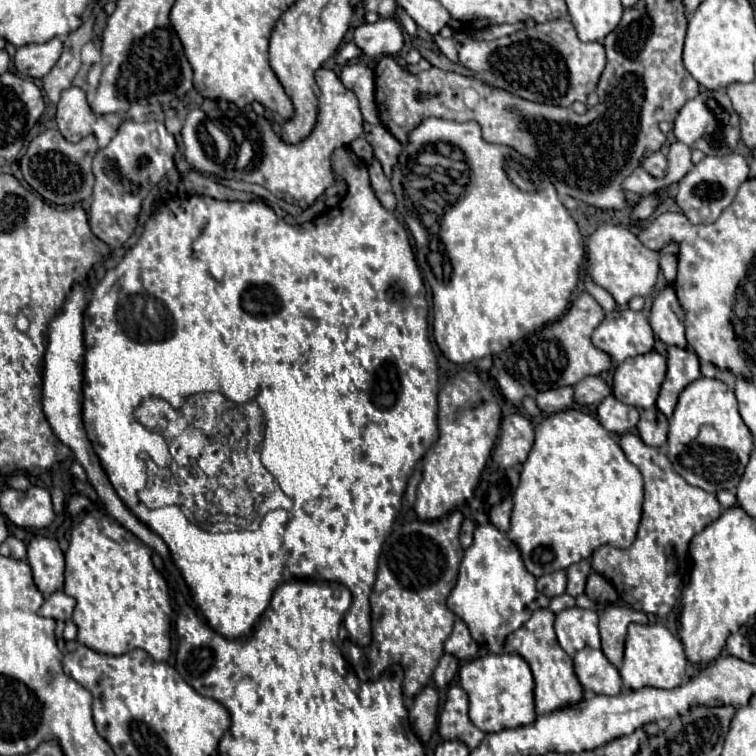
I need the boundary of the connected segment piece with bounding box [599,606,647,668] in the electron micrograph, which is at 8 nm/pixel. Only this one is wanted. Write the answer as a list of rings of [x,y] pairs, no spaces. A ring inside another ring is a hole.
[[[609,606],[599,616],[601,650],[615,668],[619,668],[623,662],[623,646],[625,646],[625,638],[627,638],[627,626],[631,622],[647,624],[645,612],[633,610],[629,606]]]

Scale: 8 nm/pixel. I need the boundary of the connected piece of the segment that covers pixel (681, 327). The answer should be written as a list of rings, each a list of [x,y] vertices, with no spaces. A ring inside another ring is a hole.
[[[667,286],[665,290],[659,292],[659,296],[653,300],[653,308],[649,314],[649,322],[653,332],[665,342],[667,346],[677,346],[685,348],[685,316],[683,310],[675,298],[675,290]]]

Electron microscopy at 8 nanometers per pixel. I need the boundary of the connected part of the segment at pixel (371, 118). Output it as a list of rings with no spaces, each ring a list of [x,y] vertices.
[[[345,64],[341,68],[339,80],[343,82],[345,88],[355,92],[355,96],[361,104],[365,122],[379,124],[379,116],[377,116],[377,108],[375,108],[375,100],[373,100],[373,90],[375,90],[373,70],[367,68],[365,64]]]

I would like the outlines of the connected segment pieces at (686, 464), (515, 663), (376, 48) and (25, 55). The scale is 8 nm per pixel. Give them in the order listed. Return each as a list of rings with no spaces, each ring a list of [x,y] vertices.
[[[697,378],[681,394],[673,416],[669,418],[667,456],[677,474],[689,484],[711,494],[719,490],[737,492],[737,482],[753,452],[753,436],[737,410],[733,390],[715,378]]]
[[[487,654],[469,660],[459,670],[459,684],[469,694],[471,722],[485,734],[525,726],[537,718],[531,668],[519,654]]]
[[[381,18],[375,24],[361,24],[353,32],[353,42],[371,58],[395,56],[405,44],[401,24],[395,18]]]
[[[53,38],[43,44],[27,44],[27,46],[17,48],[13,62],[21,74],[31,76],[31,78],[43,78],[57,64],[61,50],[63,46],[59,38]]]

